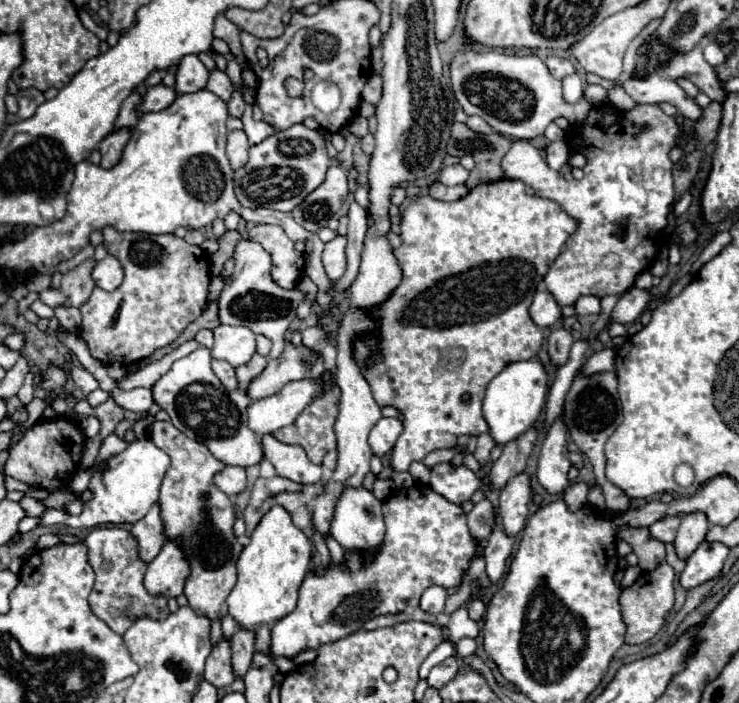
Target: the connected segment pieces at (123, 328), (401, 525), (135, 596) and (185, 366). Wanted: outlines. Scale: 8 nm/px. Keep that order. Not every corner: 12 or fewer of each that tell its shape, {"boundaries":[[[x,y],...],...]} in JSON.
{"boundaries":[[[103,228],[125,280],[81,338],[133,366],[203,312],[209,262],[173,234]],[[427,486],[383,502],[373,562],[307,574],[271,654],[359,632],[459,586],[475,554],[461,506]],[[123,528],[85,538],[95,586],[89,606],[113,632],[165,620],[143,586],[147,564]],[[209,348],[175,360],[153,398],[221,462],[261,462],[251,400],[227,392]]]}

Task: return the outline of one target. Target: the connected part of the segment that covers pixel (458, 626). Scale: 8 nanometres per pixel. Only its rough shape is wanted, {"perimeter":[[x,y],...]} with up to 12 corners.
{"perimeter":[[465,606],[449,616],[449,640],[477,638],[479,624],[467,616]]}

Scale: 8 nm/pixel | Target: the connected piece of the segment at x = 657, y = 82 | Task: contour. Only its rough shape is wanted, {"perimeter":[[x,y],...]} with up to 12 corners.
{"perimeter":[[629,78],[623,90],[637,104],[671,102],[685,118],[703,116],[673,80]]}

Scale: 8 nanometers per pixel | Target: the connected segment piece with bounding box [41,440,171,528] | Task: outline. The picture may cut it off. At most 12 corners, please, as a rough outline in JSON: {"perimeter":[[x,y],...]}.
{"perimeter":[[137,440],[91,476],[71,516],[49,508],[43,526],[135,524],[157,502],[171,464]]}

